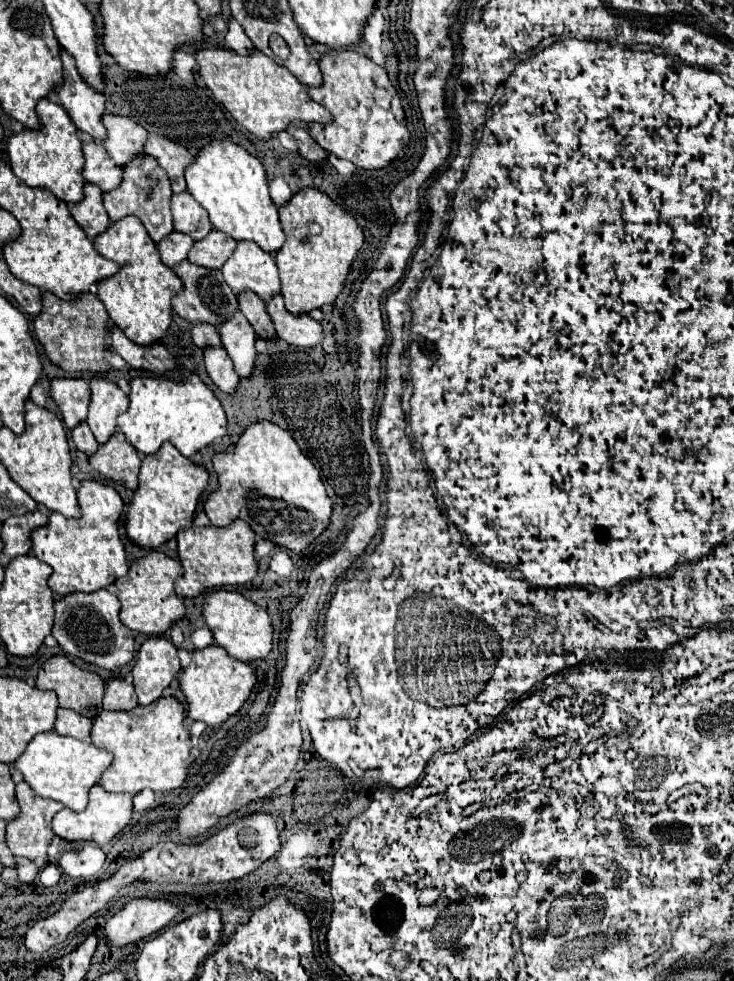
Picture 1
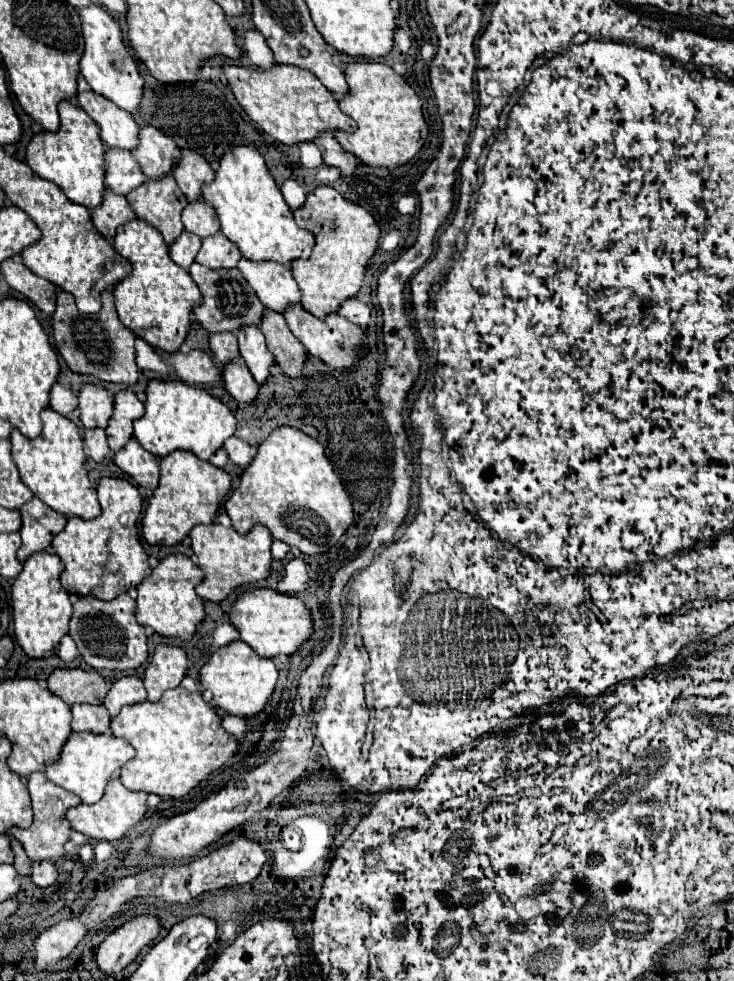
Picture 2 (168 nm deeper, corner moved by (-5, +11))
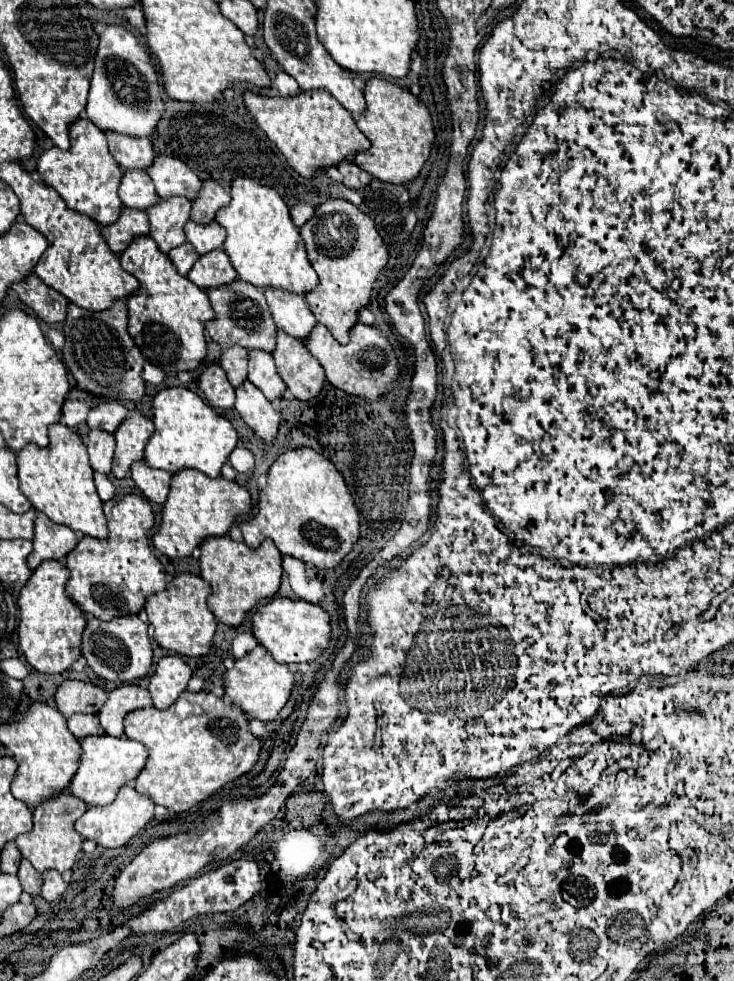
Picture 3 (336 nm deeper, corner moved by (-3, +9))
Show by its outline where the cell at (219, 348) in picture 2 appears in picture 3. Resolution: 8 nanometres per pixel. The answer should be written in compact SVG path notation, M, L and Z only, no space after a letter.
M232 345L228 349L222 351L220 357L220 367L226 371L228 381L238 387L242 381L246 381L246 373L248 373L248 349Z

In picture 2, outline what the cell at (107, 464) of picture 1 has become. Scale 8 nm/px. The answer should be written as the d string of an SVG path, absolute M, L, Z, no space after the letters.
M130 439L130 443L114 455L114 463L124 473L128 473L140 487L152 491L156 489L160 479L160 461L146 453L136 439Z

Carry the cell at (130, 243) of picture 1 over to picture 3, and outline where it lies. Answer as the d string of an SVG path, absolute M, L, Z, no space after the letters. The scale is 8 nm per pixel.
M138 235L128 243L120 253L120 265L140 281L140 287L126 297L126 307L128 333L140 347L142 355L164 373L196 369L206 357L204 323L214 317L206 293L188 277L182 277L168 255L162 253L148 235Z

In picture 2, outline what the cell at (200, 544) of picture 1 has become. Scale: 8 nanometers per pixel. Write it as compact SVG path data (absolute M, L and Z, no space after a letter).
M220 523L200 525L190 531L190 539L198 567L206 573L206 579L196 587L196 593L202 599L208 599L212 603L222 603L238 587L268 579L270 575L272 535L264 525L256 525L256 529L252 529L248 535L240 535L236 529L222 527Z

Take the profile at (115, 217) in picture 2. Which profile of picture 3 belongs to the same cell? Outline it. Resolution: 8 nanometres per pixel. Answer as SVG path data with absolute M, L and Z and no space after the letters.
M122 207L122 213L114 225L102 227L102 235L108 247L118 255L126 249L134 235L148 235L148 219L144 211Z

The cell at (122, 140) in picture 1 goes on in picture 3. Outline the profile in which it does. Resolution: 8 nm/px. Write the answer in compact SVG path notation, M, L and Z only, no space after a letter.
M156 153L152 165L146 169L146 173L154 181L156 193L160 197L182 195L182 197L194 199L194 195L200 187L198 175L178 157Z

